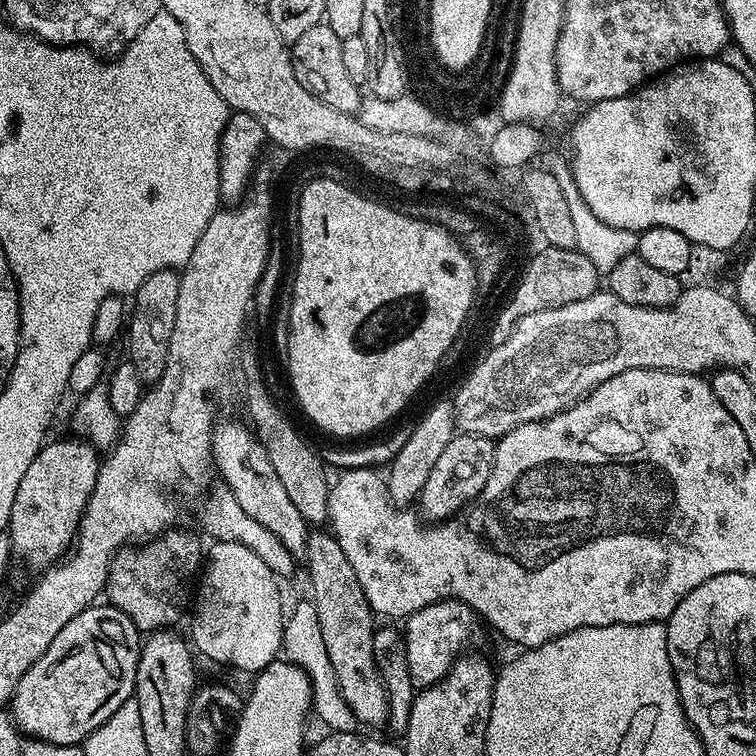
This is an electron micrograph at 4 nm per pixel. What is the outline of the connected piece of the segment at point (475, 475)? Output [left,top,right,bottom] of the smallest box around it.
[418,436,496,522]

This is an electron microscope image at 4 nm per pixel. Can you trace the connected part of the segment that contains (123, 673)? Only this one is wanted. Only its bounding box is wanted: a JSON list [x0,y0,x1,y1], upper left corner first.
[10,603,142,745]

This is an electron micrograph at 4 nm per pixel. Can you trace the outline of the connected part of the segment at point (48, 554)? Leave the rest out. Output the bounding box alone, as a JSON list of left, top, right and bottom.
[6,438,101,570]

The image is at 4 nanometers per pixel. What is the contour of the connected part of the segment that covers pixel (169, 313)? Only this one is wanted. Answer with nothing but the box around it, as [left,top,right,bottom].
[126,268,180,386]

